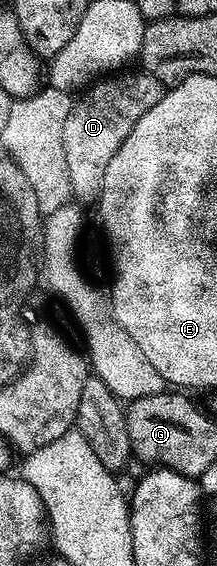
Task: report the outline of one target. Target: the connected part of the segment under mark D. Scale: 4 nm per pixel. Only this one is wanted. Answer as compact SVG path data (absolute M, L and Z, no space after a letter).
M123 69L118 73L108 74L106 77L92 82L78 96L80 99L76 98L72 102L71 111L63 123L62 138L69 185L72 196L80 204L94 204L98 200L99 194L103 191L105 169L109 169L109 161L113 161L113 157L121 149L121 145L125 145L125 137L129 137L129 133L133 133L133 125L137 125L137 121L141 121L141 117L145 117L145 113L149 113L149 109L153 109L153 105L157 105L157 101L161 101L163 96L165 84L157 81L157 77L153 77L149 72L142 69L127 70L131 69Z

